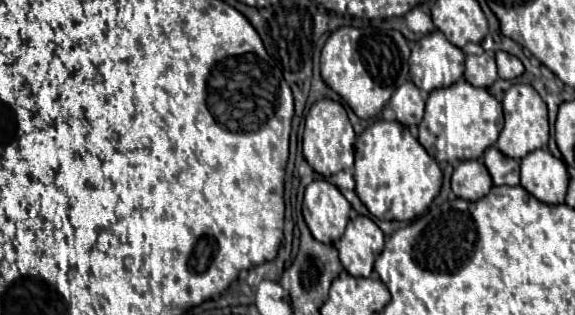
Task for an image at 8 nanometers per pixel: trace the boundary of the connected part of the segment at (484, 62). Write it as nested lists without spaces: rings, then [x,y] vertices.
[[[493,53],[469,55],[465,63],[465,79],[473,87],[491,87],[497,81],[497,67]]]

